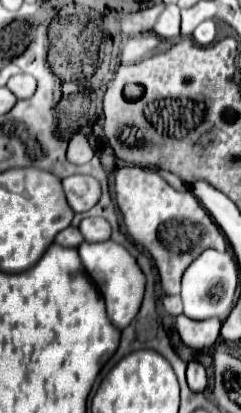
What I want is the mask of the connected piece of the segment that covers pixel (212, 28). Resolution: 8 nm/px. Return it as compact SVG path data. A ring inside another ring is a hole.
M209 18L209 20L201 22L201 24L195 28L193 38L195 38L197 44L201 44L201 46L209 46L209 44L215 40L215 34L217 34L217 26L215 26L215 22Z

